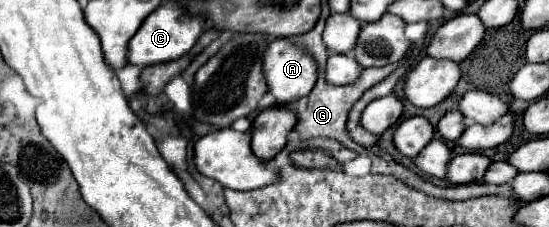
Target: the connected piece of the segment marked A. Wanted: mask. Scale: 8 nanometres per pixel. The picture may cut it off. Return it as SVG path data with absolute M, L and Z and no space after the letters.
M277 37L273 43L269 43L263 55L263 73L267 77L269 93L275 97L279 105L287 105L299 97L309 95L317 81L317 65L313 57L307 53L307 49L299 49L299 45L283 37Z

